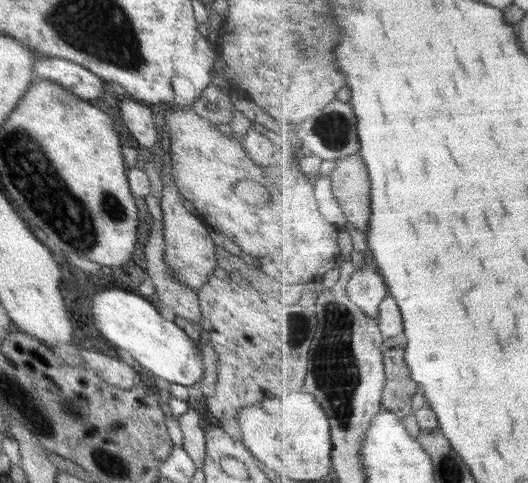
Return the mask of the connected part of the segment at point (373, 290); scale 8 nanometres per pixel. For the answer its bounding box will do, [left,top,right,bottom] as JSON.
[346,266,389,318]

